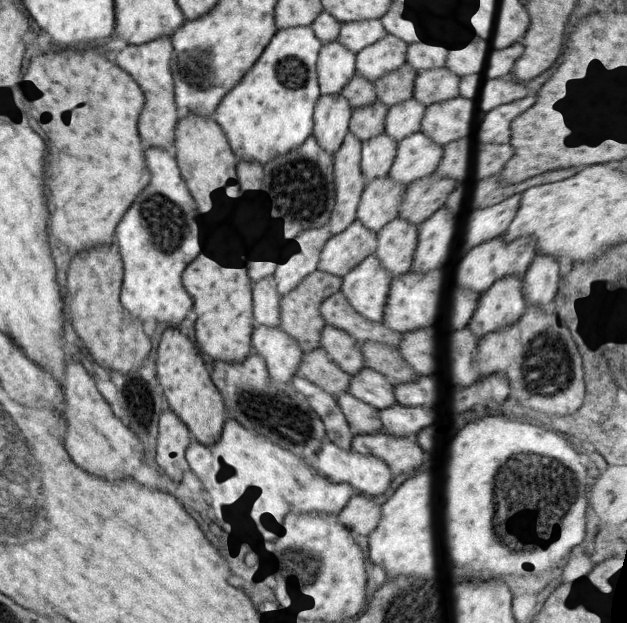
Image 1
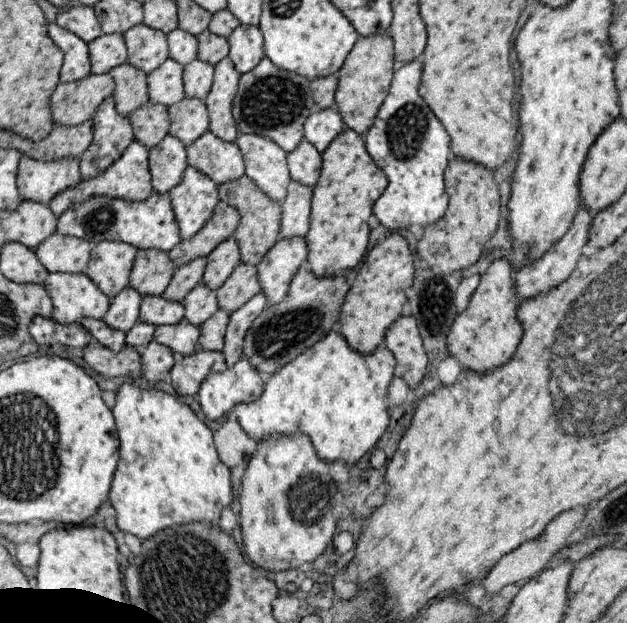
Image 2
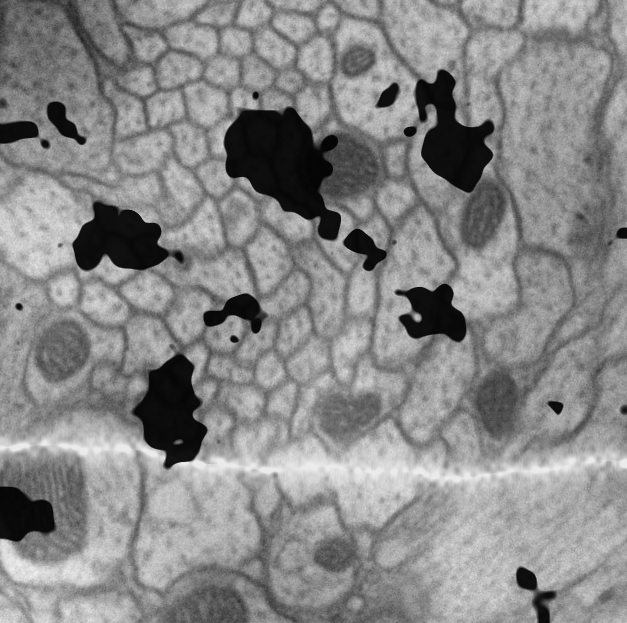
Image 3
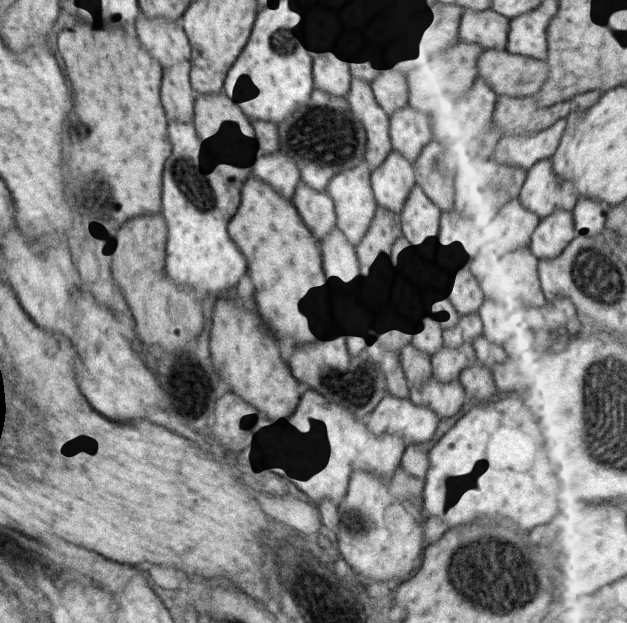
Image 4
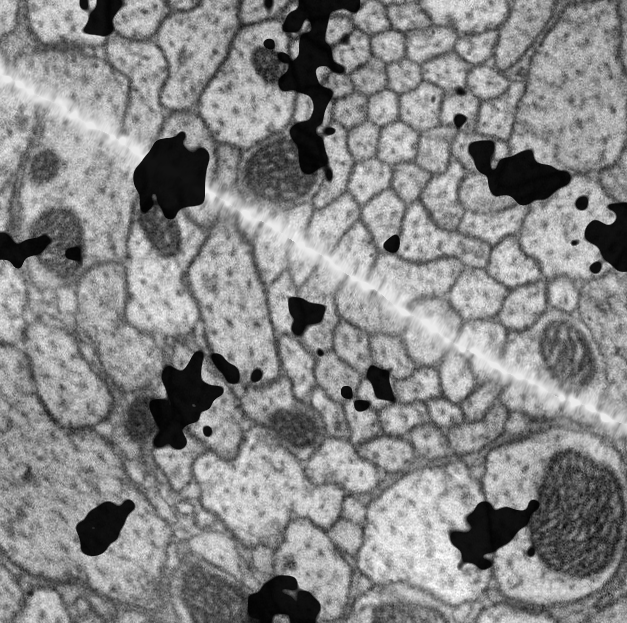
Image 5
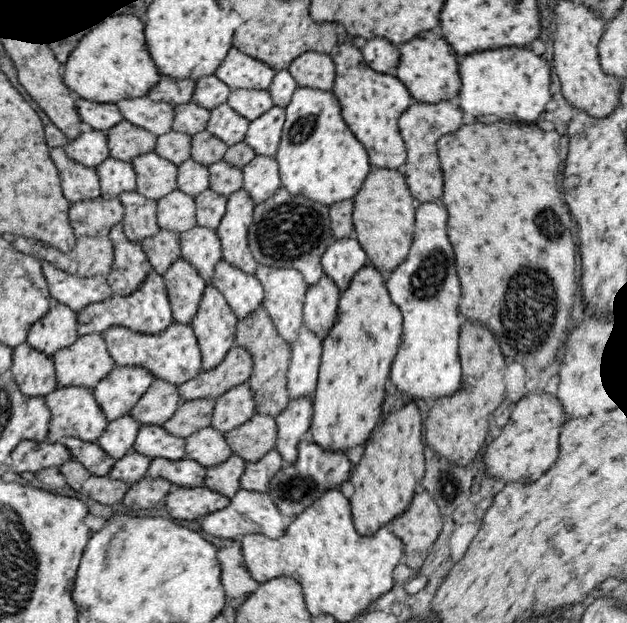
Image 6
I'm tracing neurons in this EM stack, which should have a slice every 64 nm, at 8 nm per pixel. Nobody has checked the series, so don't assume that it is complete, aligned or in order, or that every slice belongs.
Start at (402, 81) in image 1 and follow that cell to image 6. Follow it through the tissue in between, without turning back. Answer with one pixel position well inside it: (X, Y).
(206, 149)

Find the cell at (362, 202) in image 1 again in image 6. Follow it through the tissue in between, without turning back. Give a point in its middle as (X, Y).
(200, 246)

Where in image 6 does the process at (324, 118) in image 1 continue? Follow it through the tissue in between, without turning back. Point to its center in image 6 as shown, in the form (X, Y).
(261, 177)

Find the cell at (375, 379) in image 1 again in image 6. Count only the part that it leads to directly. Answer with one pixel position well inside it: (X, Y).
(208, 447)

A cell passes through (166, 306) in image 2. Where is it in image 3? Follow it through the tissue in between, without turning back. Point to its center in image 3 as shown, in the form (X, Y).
(224, 368)

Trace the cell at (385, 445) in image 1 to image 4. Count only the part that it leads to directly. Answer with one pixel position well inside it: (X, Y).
(445, 399)

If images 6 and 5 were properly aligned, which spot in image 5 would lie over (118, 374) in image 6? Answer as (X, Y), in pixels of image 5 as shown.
(441, 309)

